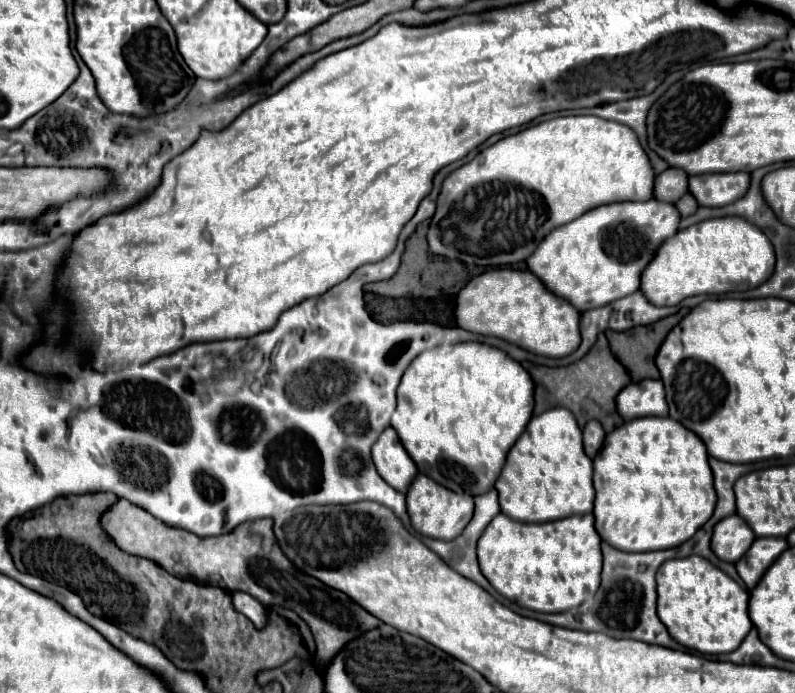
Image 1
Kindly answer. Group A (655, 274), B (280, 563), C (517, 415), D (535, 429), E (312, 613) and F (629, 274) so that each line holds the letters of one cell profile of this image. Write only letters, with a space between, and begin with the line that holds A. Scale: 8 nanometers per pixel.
A
B E
C
D
F

